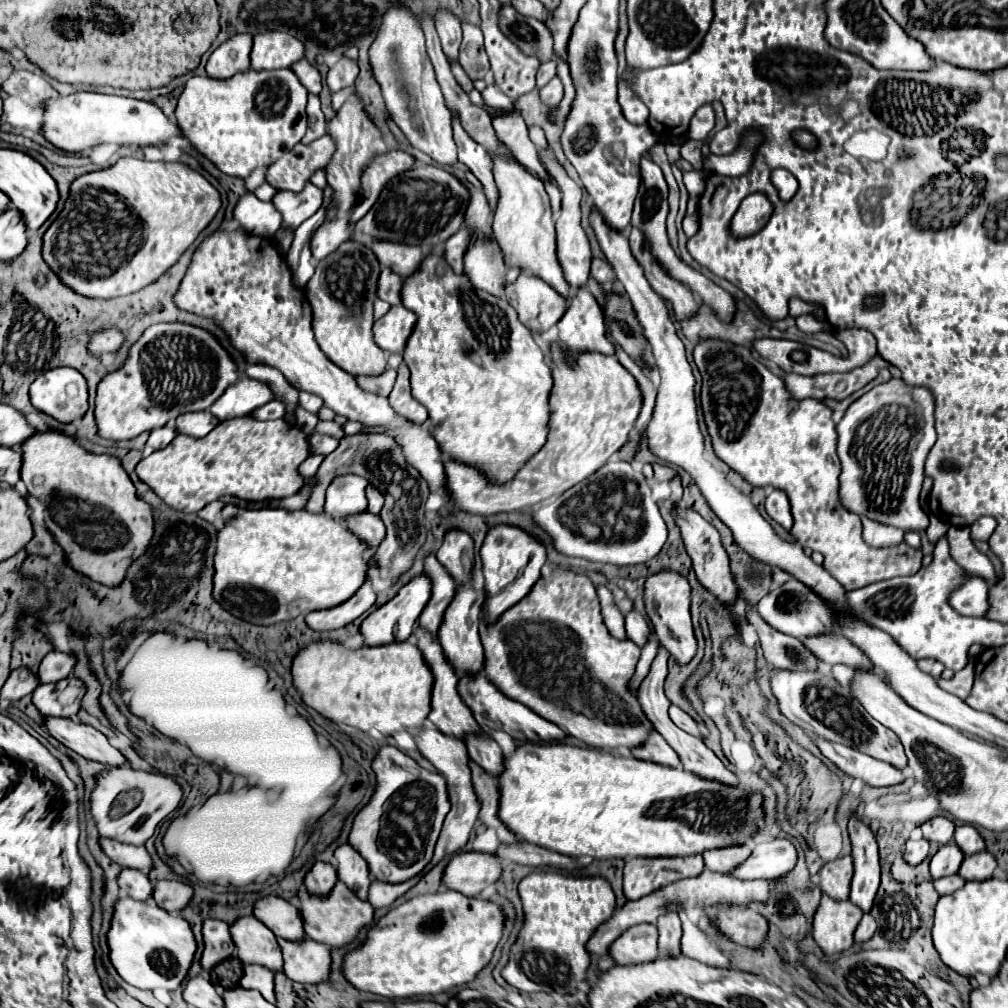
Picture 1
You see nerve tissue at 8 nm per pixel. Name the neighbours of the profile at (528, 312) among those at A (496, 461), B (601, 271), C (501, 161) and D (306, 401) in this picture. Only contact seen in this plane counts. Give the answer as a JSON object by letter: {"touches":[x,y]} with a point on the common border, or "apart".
{"A":{"touches":[517,315]},"B":"apart","C":{"touches":[546,282]},"D":"apart"}

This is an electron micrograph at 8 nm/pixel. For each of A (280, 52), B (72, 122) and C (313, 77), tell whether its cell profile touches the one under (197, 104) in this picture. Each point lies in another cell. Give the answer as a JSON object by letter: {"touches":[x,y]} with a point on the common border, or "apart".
{"A":{"touches":[270,69]},"B":{"touches":[180,127]},"C":{"touches":[300,80]}}

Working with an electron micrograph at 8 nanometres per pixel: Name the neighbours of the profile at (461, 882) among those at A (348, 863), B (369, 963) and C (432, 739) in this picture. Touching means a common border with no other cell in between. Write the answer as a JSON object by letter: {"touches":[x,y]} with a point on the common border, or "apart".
{"A":"apart","B":{"touches":[460,892]},"C":{"touches":[458,851]}}

